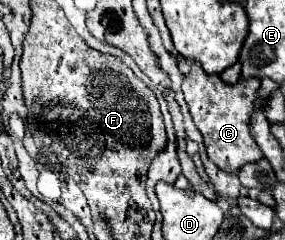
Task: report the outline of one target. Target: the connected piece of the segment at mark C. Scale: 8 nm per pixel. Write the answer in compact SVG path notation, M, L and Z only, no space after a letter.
M190 63L190 73L184 75L182 91L190 107L192 119L204 137L208 157L226 173L236 173L240 165L252 163L263 157L260 147L250 135L250 115L254 111L254 101L258 97L260 79L238 81L236 85L224 83L220 75L208 75L202 71L200 63Z

